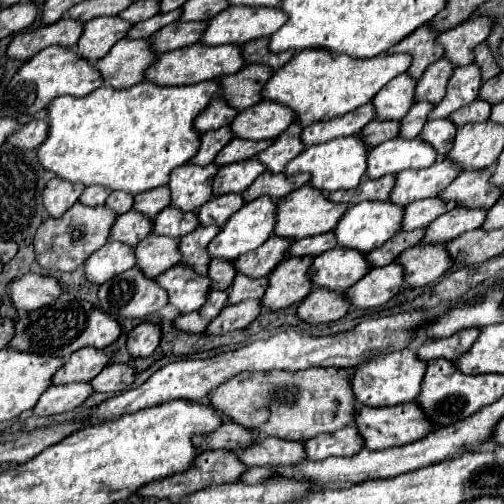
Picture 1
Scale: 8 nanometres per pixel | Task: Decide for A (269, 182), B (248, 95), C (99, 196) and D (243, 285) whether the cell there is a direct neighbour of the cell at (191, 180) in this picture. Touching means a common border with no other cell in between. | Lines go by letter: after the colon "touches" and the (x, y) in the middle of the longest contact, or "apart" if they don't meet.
A: apart
B: apart
C: apart
D: apart

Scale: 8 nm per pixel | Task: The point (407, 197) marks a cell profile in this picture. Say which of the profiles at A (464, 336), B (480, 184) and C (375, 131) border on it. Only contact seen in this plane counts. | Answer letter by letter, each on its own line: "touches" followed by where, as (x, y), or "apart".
A: apart
B: touches (450, 182)
C: apart

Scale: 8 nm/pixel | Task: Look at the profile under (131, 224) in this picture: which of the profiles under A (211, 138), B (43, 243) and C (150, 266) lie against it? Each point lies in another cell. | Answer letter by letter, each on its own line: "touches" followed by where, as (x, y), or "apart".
A: apart
B: touches (112, 226)
C: touches (143, 239)

